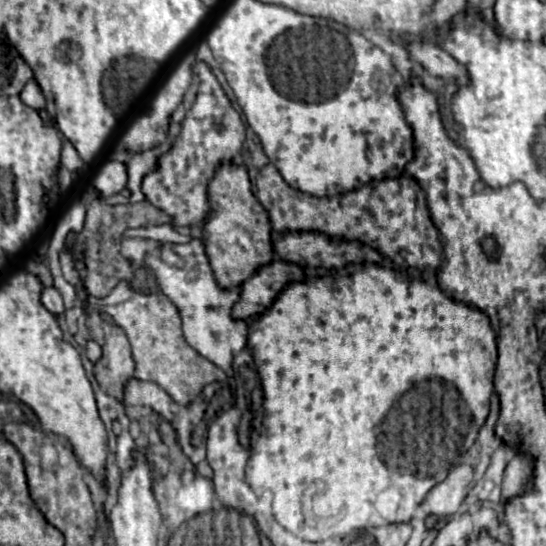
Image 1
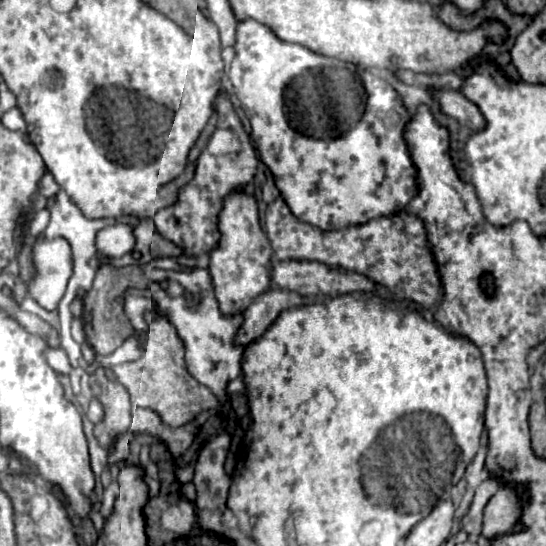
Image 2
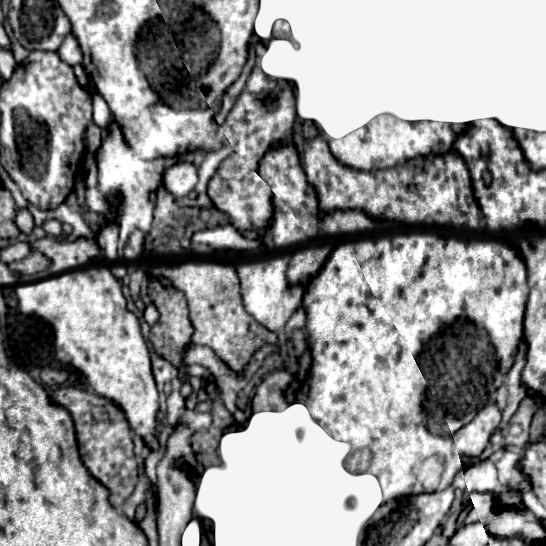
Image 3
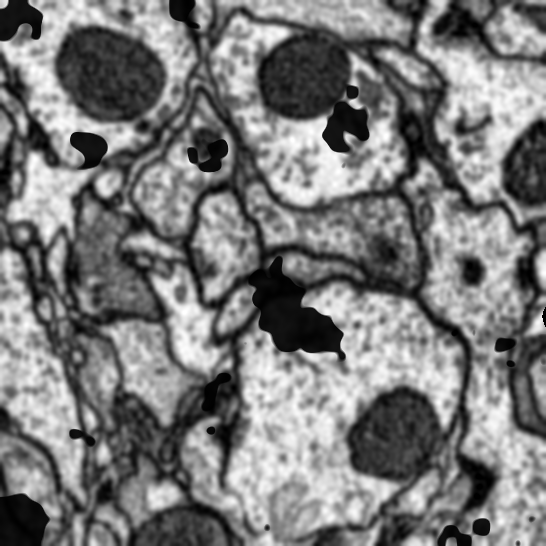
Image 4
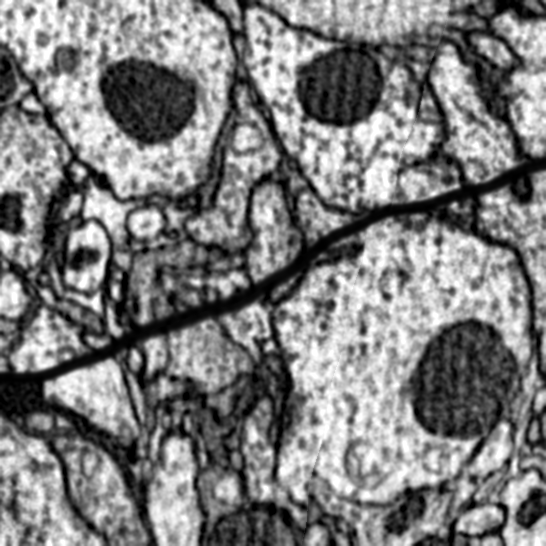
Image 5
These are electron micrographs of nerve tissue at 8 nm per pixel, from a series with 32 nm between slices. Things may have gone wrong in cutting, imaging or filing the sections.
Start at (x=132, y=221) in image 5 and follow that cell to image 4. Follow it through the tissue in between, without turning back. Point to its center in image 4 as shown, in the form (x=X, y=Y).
(x=106, y=185)

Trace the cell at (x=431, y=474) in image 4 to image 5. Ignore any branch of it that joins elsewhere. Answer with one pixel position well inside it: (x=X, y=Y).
(x=494, y=452)

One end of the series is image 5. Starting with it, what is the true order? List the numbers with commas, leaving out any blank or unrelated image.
5, 2, 1, 3, 4

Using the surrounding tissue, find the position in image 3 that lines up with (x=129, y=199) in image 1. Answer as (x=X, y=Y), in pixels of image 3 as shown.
(x=196, y=203)

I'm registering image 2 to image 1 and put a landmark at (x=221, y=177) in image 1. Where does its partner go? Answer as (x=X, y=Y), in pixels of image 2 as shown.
(x=230, y=211)

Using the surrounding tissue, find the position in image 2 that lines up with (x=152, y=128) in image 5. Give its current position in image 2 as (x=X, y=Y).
(x=130, y=153)

